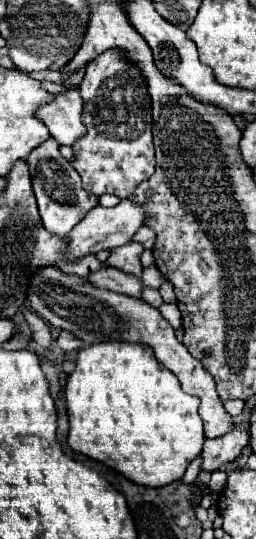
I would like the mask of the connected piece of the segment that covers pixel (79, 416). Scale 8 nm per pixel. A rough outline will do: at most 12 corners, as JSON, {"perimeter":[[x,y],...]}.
{"perimeter":[[149,346],[79,350],[69,448],[139,486],[201,454],[199,400]]}

